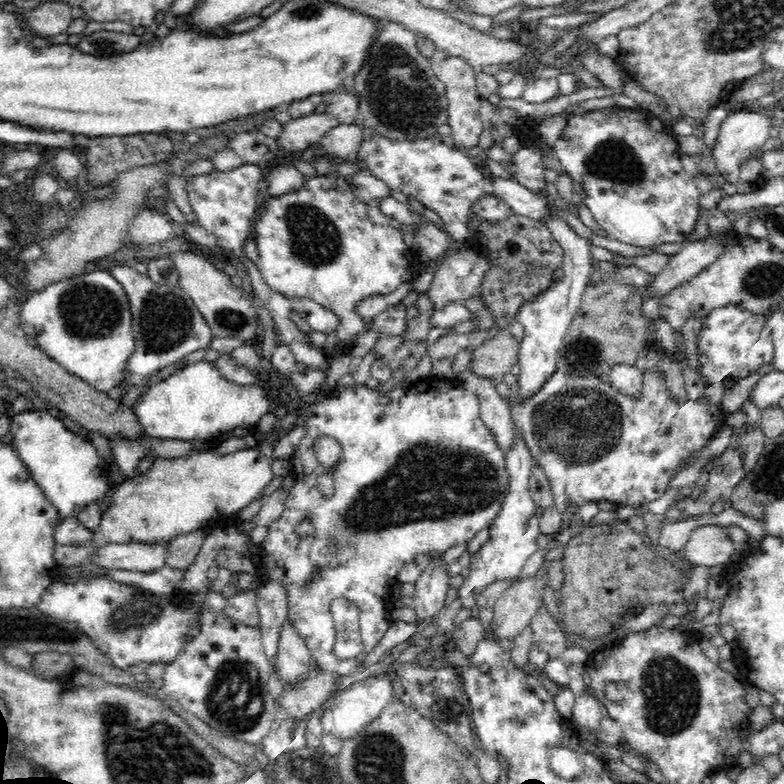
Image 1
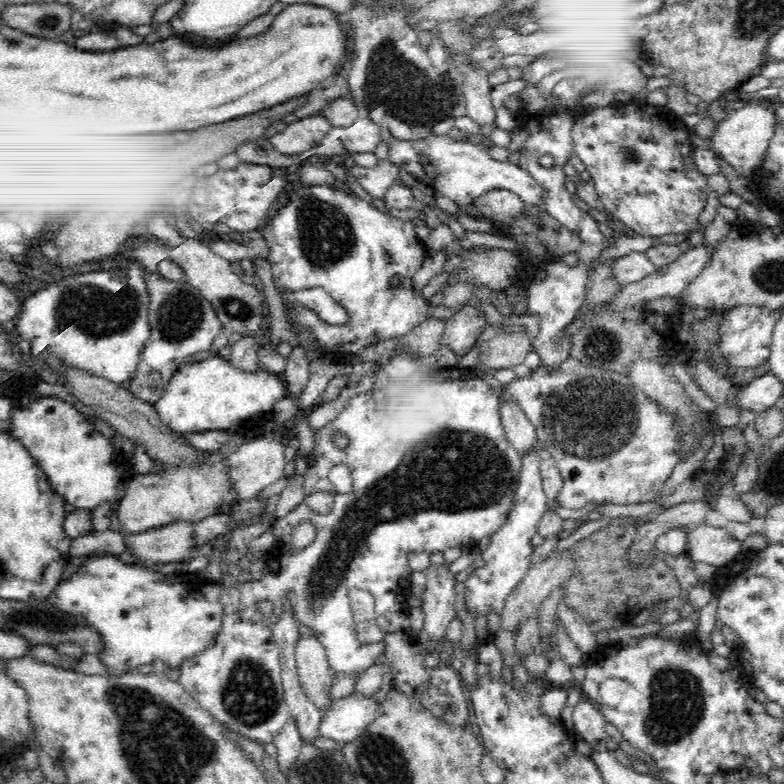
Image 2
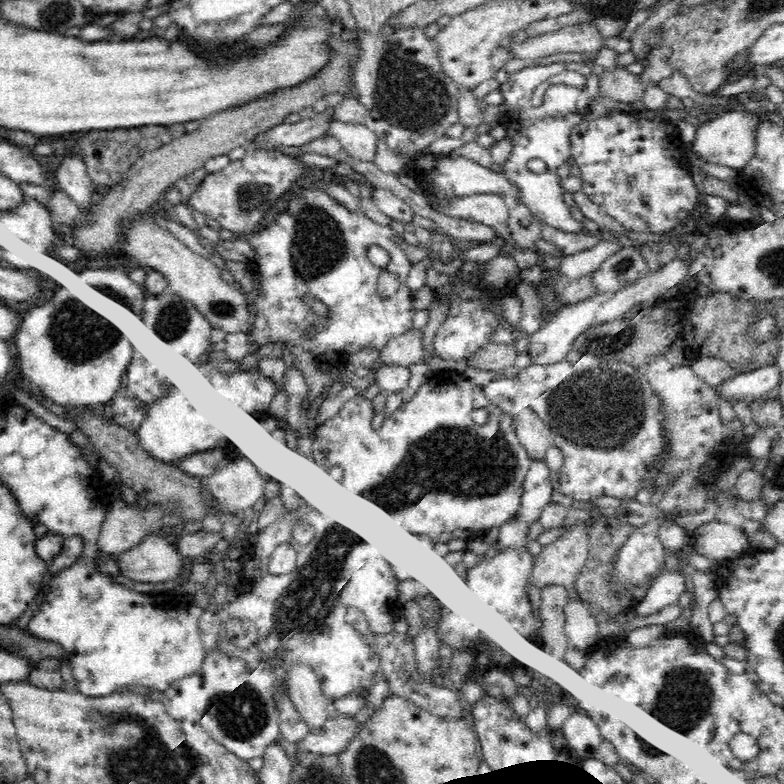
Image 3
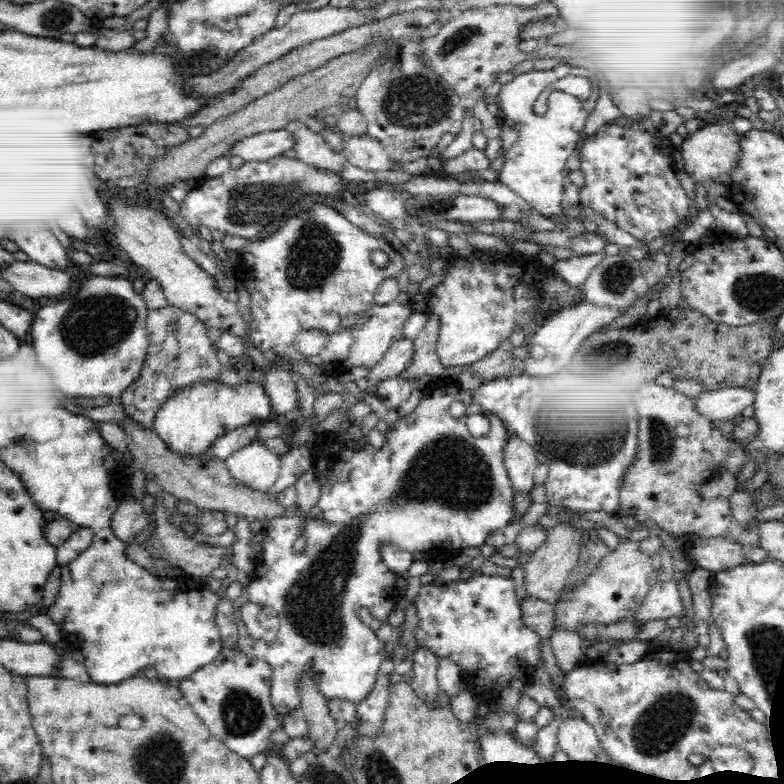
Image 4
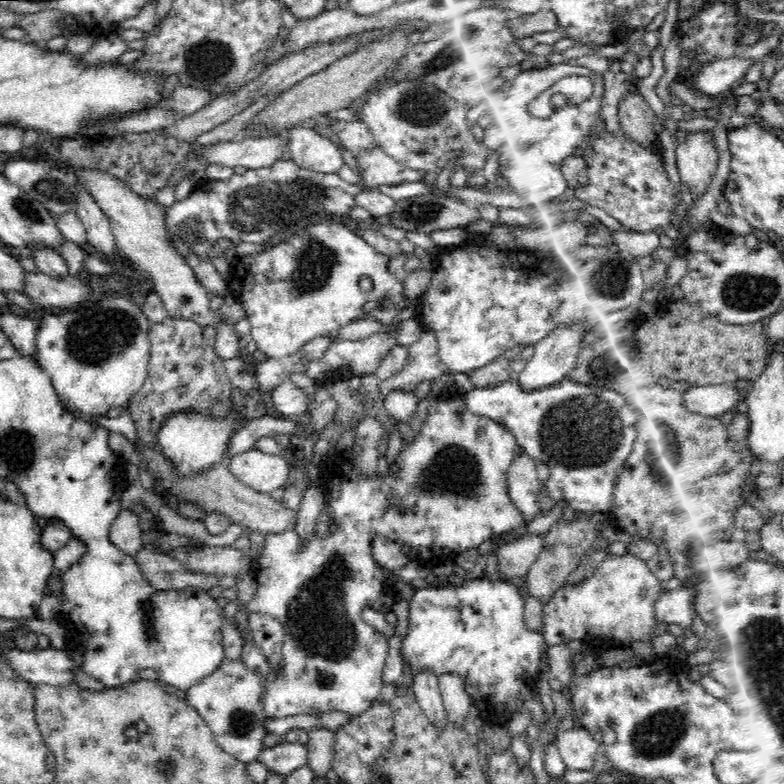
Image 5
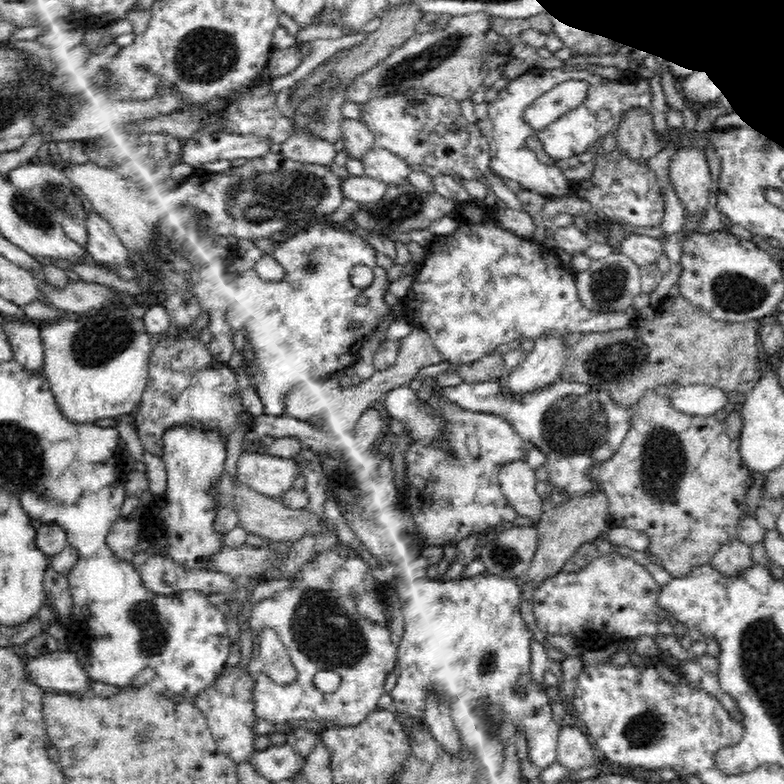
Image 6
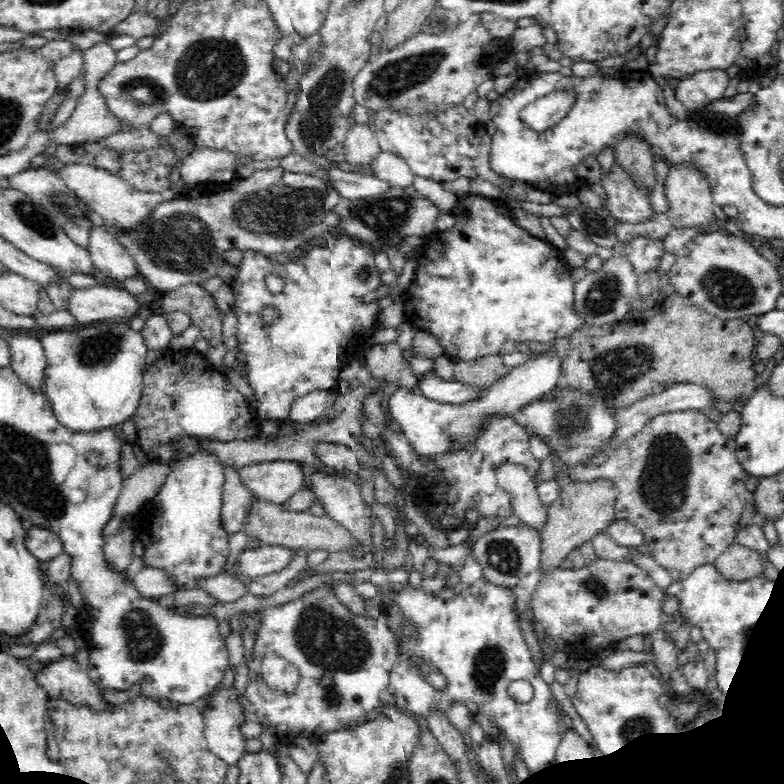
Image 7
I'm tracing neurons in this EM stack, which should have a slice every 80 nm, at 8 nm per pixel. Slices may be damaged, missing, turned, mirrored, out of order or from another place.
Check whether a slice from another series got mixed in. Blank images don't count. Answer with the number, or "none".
none

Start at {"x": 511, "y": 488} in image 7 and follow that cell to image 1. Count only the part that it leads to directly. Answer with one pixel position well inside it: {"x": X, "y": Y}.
{"x": 496, "y": 415}

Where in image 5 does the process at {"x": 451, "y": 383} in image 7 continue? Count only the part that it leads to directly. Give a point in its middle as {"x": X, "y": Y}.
{"x": 583, "y": 433}

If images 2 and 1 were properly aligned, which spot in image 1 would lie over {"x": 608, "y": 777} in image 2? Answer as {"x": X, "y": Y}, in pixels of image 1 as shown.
{"x": 606, "y": 777}

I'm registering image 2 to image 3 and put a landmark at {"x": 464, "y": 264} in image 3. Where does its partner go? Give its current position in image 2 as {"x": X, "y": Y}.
{"x": 475, "y": 259}

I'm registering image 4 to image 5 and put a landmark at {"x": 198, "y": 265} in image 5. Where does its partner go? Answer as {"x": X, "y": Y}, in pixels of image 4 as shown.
{"x": 197, "y": 261}

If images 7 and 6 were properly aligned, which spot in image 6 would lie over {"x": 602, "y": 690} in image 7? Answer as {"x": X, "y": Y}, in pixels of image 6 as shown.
{"x": 600, "y": 692}

